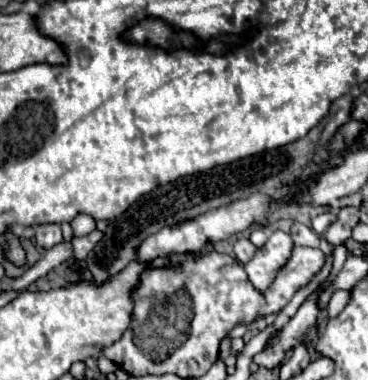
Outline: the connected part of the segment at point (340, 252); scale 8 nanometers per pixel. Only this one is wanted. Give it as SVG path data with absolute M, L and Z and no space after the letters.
M345 244L338 245L334 247L333 250L333 270L331 270L331 274L327 276L327 280L325 282L331 282L337 274L339 274L339 270L343 268L345 260L347 259L347 249Z

